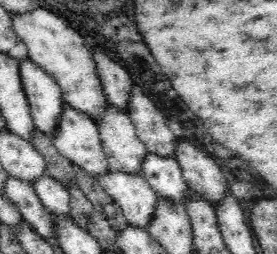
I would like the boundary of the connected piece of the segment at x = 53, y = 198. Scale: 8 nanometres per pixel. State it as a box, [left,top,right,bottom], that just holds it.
[34,172,71,218]

